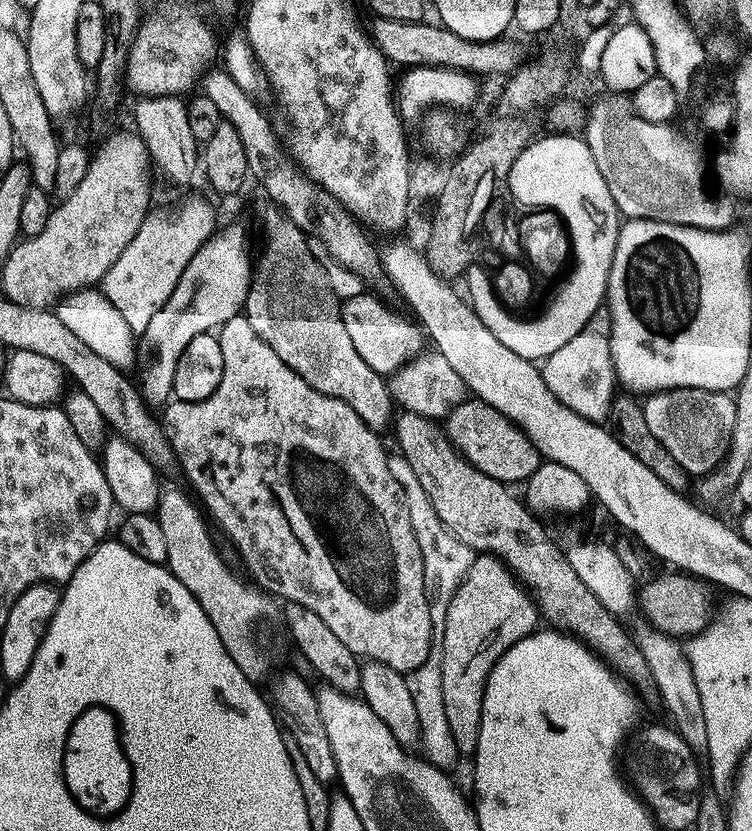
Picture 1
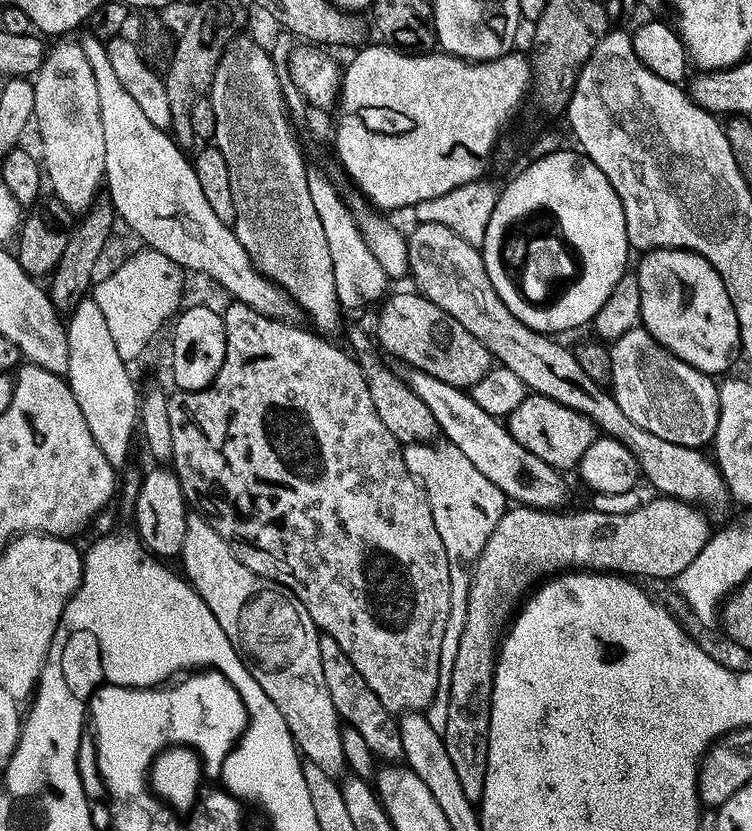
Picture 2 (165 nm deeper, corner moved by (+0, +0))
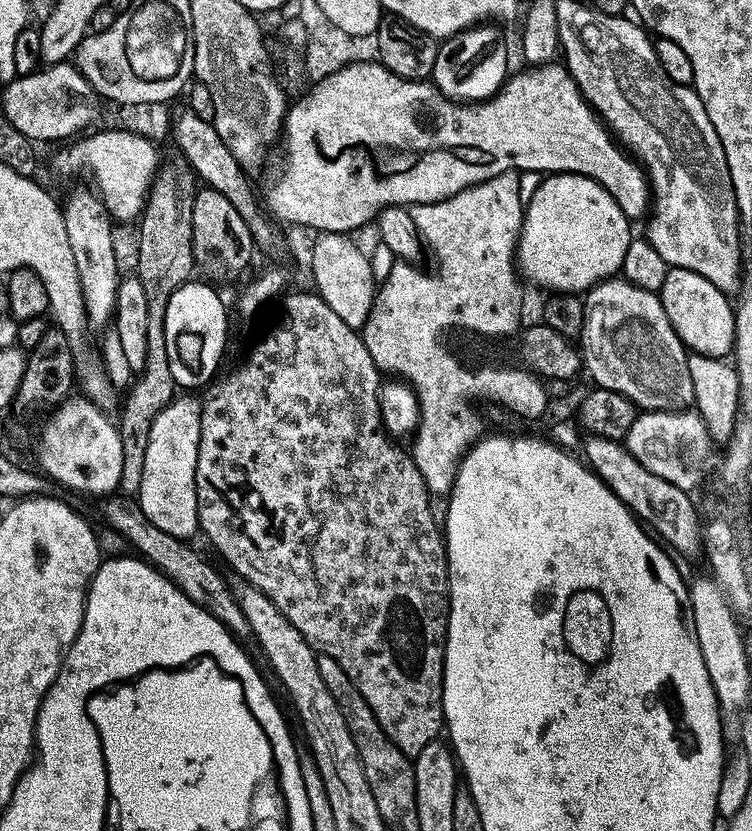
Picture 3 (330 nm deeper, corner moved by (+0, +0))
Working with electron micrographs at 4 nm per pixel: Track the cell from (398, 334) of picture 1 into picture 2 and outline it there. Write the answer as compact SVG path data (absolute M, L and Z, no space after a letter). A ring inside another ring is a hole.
M409 290L391 294L383 301L380 318L374 329L377 345L407 367L418 369L455 388L477 387L491 372L494 361L489 351L455 319L420 293Z

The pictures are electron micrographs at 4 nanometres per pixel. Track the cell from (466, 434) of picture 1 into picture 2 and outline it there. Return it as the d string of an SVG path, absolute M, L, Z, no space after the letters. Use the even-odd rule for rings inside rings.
M528 394L523 402L506 417L508 433L530 454L542 458L553 470L575 469L582 454L598 439L598 429L590 418L578 410L570 410L545 396Z

